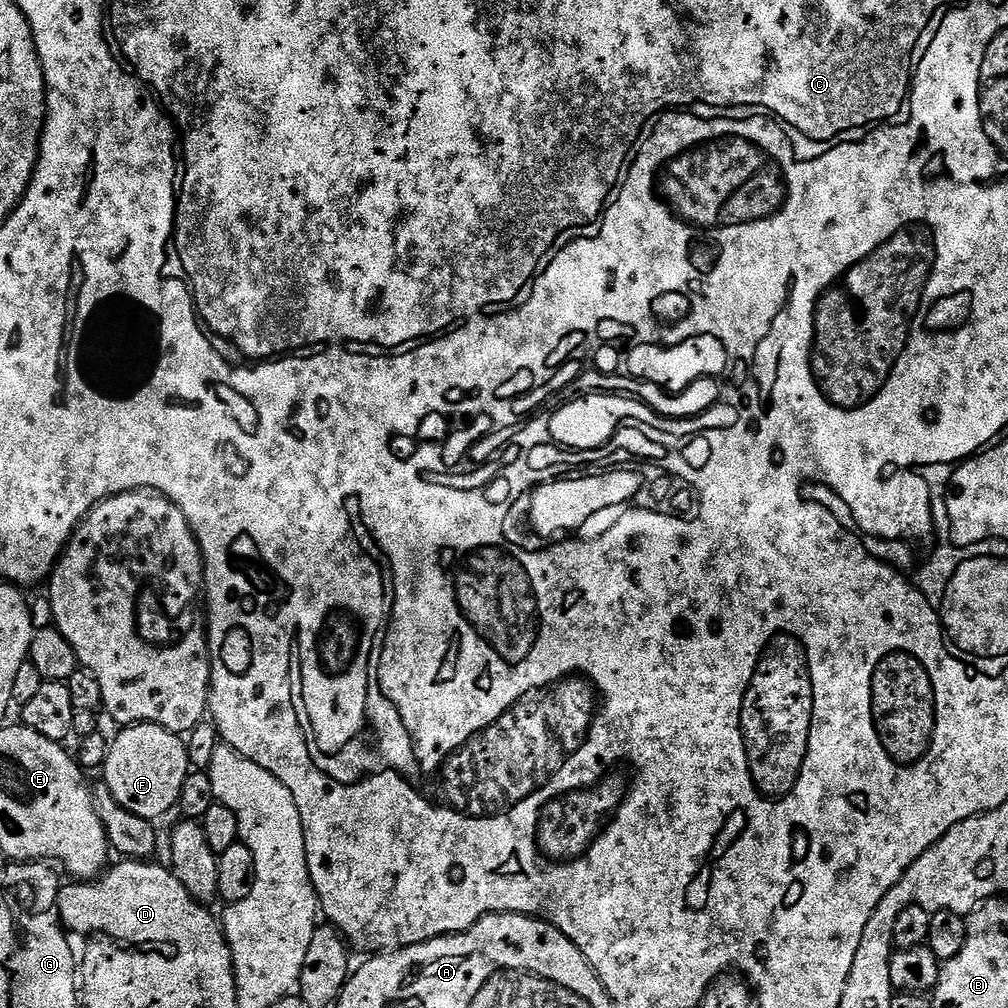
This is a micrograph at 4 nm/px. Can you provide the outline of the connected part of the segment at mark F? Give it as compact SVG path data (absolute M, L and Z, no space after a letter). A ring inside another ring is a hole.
M154 723L131 724L119 729L118 731L120 732L117 734L116 738L114 736L109 743L107 758L104 759L102 765L102 773L104 772L104 780L106 782L106 784L104 784L105 789L111 793L113 798L119 802L120 807L124 808L126 811L138 814L140 817L144 817L153 822L157 821L158 817L164 815L172 808L173 810L175 809L175 806L179 803L180 795L184 791L184 785L189 781L190 776L188 776L188 770L190 768L190 756L183 742L185 739L181 735L168 731L164 727L160 727Z

